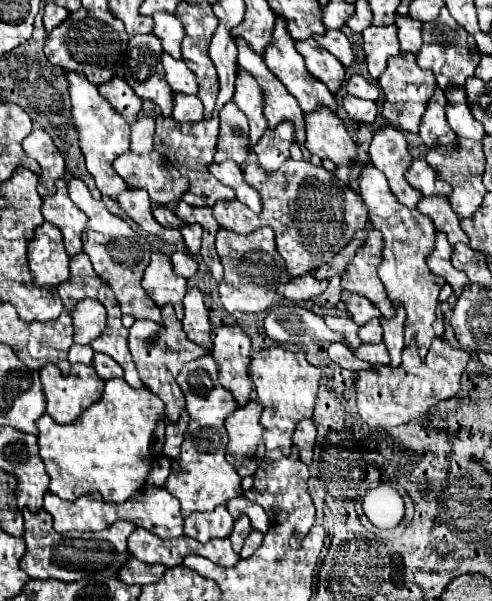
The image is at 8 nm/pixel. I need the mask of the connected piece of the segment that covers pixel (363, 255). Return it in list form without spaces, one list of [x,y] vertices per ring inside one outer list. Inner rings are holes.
[[[370,230],[364,238],[364,246],[356,252],[354,260],[346,266],[342,274],[342,286],[350,292],[366,296],[384,318],[394,316],[394,304],[390,302],[384,284],[378,278],[378,266],[382,262],[384,236],[378,230]]]

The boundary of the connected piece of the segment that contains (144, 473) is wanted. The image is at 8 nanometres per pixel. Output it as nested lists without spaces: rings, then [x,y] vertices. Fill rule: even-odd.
[[[122,378],[106,380],[100,402],[84,410],[70,426],[56,424],[50,414],[38,418],[38,446],[50,476],[50,492],[64,500],[76,500],[84,494],[98,492],[104,502],[126,502],[132,492],[146,484],[152,472],[154,454],[150,442],[160,418],[166,420],[166,406],[160,396],[146,386],[134,390]]]

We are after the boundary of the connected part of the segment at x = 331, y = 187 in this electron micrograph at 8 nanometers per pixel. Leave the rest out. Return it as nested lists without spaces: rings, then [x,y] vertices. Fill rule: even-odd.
[[[290,160],[280,170],[266,172],[266,170],[262,170],[260,164],[252,162],[244,168],[244,180],[254,190],[258,190],[258,194],[262,196],[262,212],[256,214],[256,212],[248,210],[248,206],[244,206],[242,202],[234,200],[234,202],[216,202],[216,206],[212,208],[212,216],[216,218],[216,222],[222,228],[228,228],[228,230],[234,230],[240,234],[254,232],[260,226],[270,226],[276,232],[276,248],[278,248],[280,256],[286,260],[286,268],[288,268],[290,276],[302,276],[302,274],[318,268],[320,264],[330,262],[354,238],[354,234],[358,230],[366,228],[368,208],[364,206],[360,192],[356,192],[352,186],[338,180],[334,174],[322,174],[322,168],[318,168],[318,166]]]

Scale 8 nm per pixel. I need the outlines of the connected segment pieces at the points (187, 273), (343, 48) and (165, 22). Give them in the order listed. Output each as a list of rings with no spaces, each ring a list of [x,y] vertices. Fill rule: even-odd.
[[[182,250],[174,252],[174,254],[170,256],[170,260],[172,260],[172,266],[174,266],[174,270],[176,270],[180,276],[184,276],[184,278],[190,278],[190,276],[194,276],[194,272],[198,270],[198,264],[196,264],[196,260],[194,260],[190,254],[182,252]]]
[[[328,30],[326,34],[314,34],[312,36],[322,48],[326,48],[330,54],[334,54],[344,66],[350,66],[352,60],[354,60],[354,54],[352,54],[352,46],[346,38],[346,34],[342,30]]]
[[[156,12],[154,16],[154,34],[162,40],[164,52],[168,52],[172,58],[182,58],[180,56],[180,42],[184,38],[184,26],[176,18],[176,14],[168,12]]]

